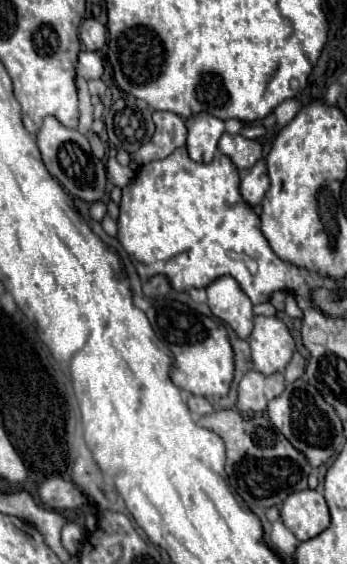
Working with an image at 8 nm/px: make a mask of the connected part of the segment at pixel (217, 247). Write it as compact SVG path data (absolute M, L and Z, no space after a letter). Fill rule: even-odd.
M185 147L175 149L163 161L151 161L137 171L137 177L123 189L123 199L119 205L119 235L123 249L129 253L131 263L141 279L149 279L153 275L167 275L175 291L189 291L191 287L207 287L221 275L231 275L239 281L241 289L247 297L257 305L269 301L273 291L289 291L293 295L311 299L311 291L323 285L323 277L317 273L307 273L305 269L281 261L267 239L261 233L259 215L253 207L249 207L239 193L239 171L233 161L217 153L211 163L195 163L189 159ZM255 261L255 271L251 271L249 263Z

